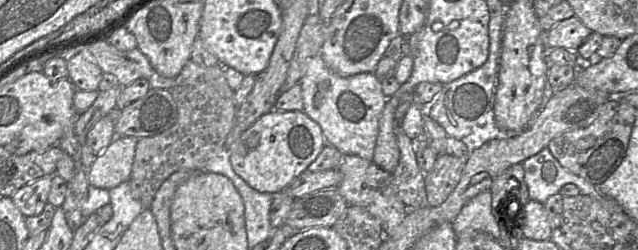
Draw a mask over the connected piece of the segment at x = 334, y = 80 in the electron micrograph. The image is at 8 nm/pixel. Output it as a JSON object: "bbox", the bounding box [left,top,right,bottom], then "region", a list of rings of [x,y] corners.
{"bbox":[299,54,387,161],"region":[[[321,54],[311,59],[304,76],[299,81],[302,90],[303,112],[321,128],[327,145],[338,149],[343,155],[354,155],[372,161],[379,133],[379,122],[387,98],[382,92],[381,82],[373,73],[341,76],[330,70]]]}

